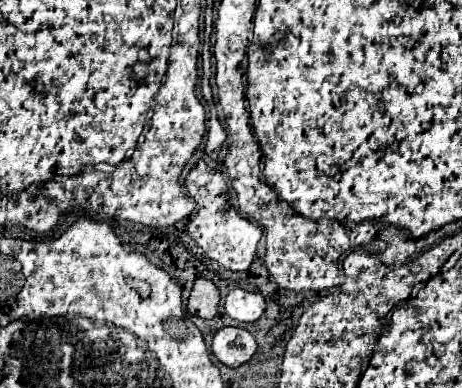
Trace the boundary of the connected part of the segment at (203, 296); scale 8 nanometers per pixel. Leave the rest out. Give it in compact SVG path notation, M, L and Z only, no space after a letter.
M197 279L187 303L187 309L191 315L203 317L203 319L213 319L219 311L219 289L213 285L213 281L207 279Z

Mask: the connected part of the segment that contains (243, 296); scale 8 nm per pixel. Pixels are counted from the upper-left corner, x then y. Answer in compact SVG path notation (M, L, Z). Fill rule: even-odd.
M233 289L225 297L225 313L241 323L253 323L265 313L265 297L255 291Z

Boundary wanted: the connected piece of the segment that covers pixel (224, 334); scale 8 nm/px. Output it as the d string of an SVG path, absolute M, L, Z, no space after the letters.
M223 327L215 333L211 349L213 349L213 355L223 365L241 367L255 355L257 343L255 343L255 337L247 329Z

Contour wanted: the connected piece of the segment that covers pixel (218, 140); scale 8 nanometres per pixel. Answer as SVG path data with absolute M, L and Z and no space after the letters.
M203 76L200 84L203 97L207 101L211 115L207 122L209 129L207 129L207 147L205 147L203 159L197 163L197 167L185 179L185 187L187 187L189 195L195 199L195 203L197 203L197 215L187 223L187 233L221 267L225 267L229 271L247 271L249 265L255 259L257 245L259 245L259 239L261 239L263 231L261 231L261 227L257 227L255 223L247 221L243 215L239 215L229 205L229 201L227 201L229 197L225 195L229 191L227 183L225 183L225 177L219 170L213 170L219 167L217 155L219 155L221 147L225 145L227 135L225 135L225 129L219 123L209 77L205 76L204 78Z

